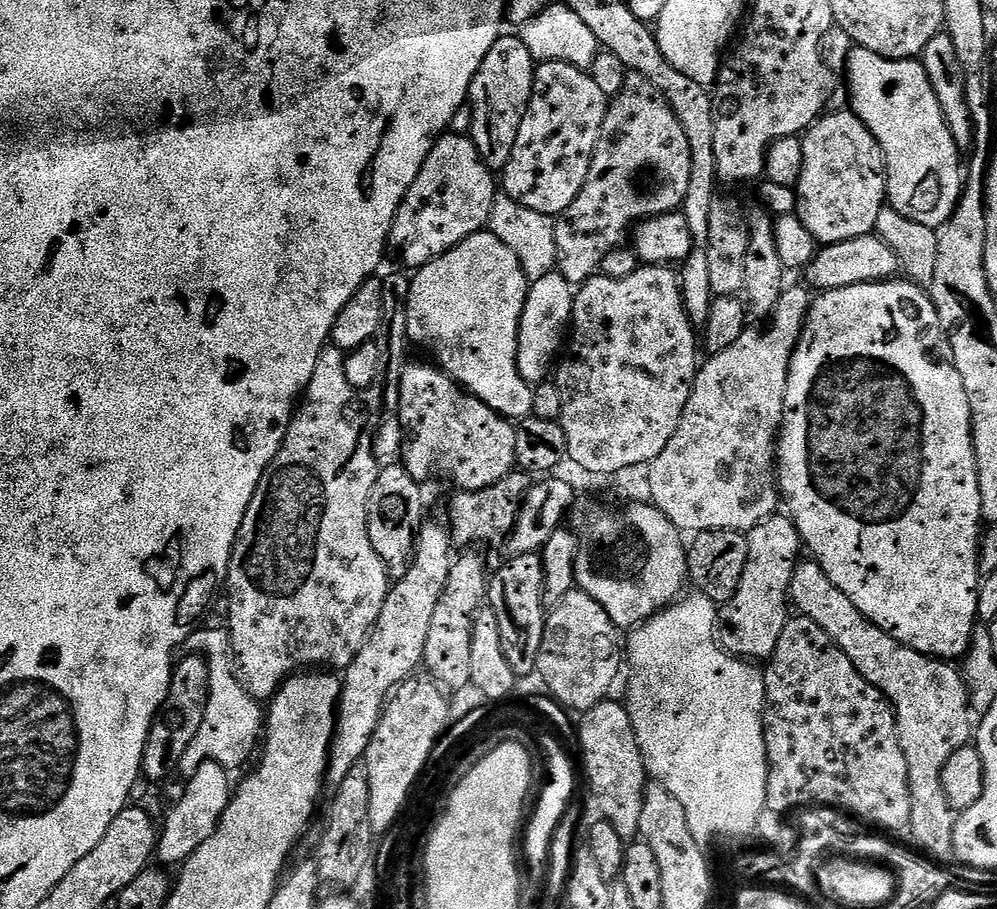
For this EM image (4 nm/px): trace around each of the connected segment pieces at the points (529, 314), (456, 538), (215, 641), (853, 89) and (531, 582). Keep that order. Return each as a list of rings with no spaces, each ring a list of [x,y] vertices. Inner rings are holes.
[[[555,270],[542,278],[531,281],[520,319],[518,358],[516,359],[518,374],[527,384],[535,386],[545,383],[549,379],[554,368],[554,361],[565,343],[566,333],[572,323],[573,295],[573,285],[569,284],[567,278]],[[552,359],[554,359],[553,364]]]
[[[514,470],[502,482],[494,482],[494,486],[474,490],[473,492],[457,491],[456,497],[448,504],[447,527],[450,529],[450,537],[453,545],[468,544],[464,546],[476,546],[479,540],[493,540],[494,543],[503,545],[507,541],[509,534],[512,532],[513,525],[516,524],[516,515],[520,512],[520,502],[529,488],[534,483],[533,477],[523,470]]]
[[[223,627],[202,628],[193,631],[186,648],[189,653],[203,656],[208,667],[210,686],[202,726],[198,726],[198,734],[194,734],[194,742],[190,742],[186,754],[182,754],[178,772],[184,778],[192,776],[194,770],[206,762],[214,762],[229,770],[242,767],[251,758],[252,751],[254,756],[266,728],[266,712],[261,701],[242,690],[232,669],[232,643],[228,640],[227,631]]]
[[[853,47],[852,53],[848,56],[848,92],[852,95],[851,111],[855,112],[857,118],[864,123],[874,134],[878,146],[884,155],[884,167],[886,169],[886,200],[898,214],[910,218],[914,222],[922,222],[922,226],[930,226],[939,229],[950,218],[950,214],[956,209],[956,204],[960,201],[962,195],[962,152],[957,148],[954,138],[950,134],[948,124],[944,121],[942,110],[938,106],[938,98],[934,94],[934,86],[930,86],[930,78],[926,78],[926,70],[920,65],[919,59],[911,60],[887,60],[878,54],[874,54],[865,48]]]
[[[537,553],[522,554],[521,556],[513,556],[505,559],[505,564],[497,570],[496,573],[491,573],[490,579],[486,584],[486,604],[494,610],[495,617],[498,618],[498,635],[502,638],[502,654],[506,654],[506,662],[510,662],[510,670],[514,670],[514,674],[518,678],[533,675],[536,672],[536,663],[538,662],[538,654],[542,650],[542,634],[544,633],[544,622],[546,619],[546,609],[544,606],[544,562]]]

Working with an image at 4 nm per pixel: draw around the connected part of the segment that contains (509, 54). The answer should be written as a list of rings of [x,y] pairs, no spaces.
[[[502,34],[494,42],[494,46],[490,46],[490,54],[482,58],[482,66],[478,66],[478,74],[474,74],[472,84],[468,88],[468,100],[472,110],[470,139],[474,142],[482,162],[490,169],[502,170],[506,162],[510,162],[514,141],[518,138],[518,126],[522,126],[522,118],[526,118],[526,110],[534,90],[537,63],[530,50],[526,50],[526,42],[522,42],[519,35]]]

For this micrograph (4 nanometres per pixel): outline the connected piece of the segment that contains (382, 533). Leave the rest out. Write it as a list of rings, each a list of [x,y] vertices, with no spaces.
[[[399,463],[381,467],[371,486],[370,499],[367,503],[367,533],[374,552],[386,566],[389,579],[394,582],[406,574],[415,552],[416,533],[424,518],[420,488],[419,481],[413,479]]]

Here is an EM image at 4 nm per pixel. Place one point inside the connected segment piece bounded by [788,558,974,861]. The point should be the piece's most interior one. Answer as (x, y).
(929, 696)

